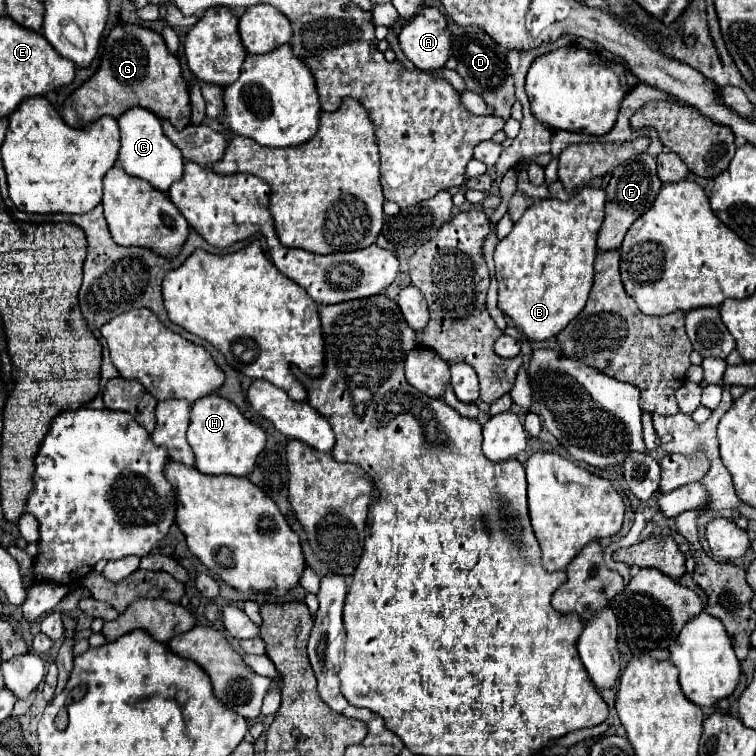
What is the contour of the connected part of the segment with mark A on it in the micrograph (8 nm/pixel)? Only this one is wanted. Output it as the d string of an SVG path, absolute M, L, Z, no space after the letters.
M423 6L419 12L403 22L399 30L399 46L403 56L413 62L419 70L443 68L449 58L447 20L437 8Z

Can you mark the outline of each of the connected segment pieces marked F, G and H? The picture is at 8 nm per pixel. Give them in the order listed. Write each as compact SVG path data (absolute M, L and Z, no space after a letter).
M641 152L637 158L625 160L625 164L619 164L613 172L603 176L601 186L607 194L607 206L605 206L605 220L603 220L601 232L597 236L599 250L617 250L623 242L625 232L631 228L631 224L651 208L651 204L661 188L661 180L657 176L655 166L657 166L655 158L647 152Z
M117 24L103 40L97 72L65 100L61 118L73 128L83 128L105 114L117 118L135 104L171 120L177 130L191 120L187 84L181 76L179 60L169 52L163 36L141 24Z
M209 394L195 400L191 406L187 442L193 448L195 468L199 472L247 476L253 470L259 452L265 448L265 432L247 420L231 400L219 394Z

